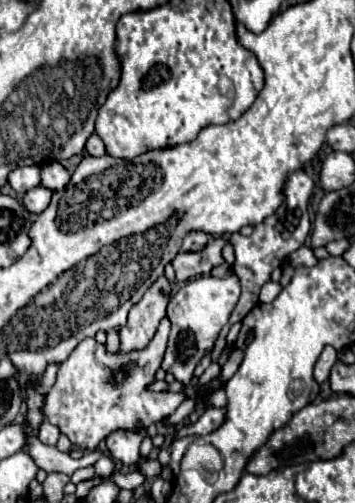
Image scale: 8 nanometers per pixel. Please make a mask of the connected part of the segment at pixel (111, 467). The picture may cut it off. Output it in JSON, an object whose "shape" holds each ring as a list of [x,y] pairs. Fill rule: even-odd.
{"shape":[[[100,457],[96,463],[94,463],[94,469],[96,469],[96,475],[100,475],[100,477],[110,477],[114,471],[116,471],[116,465],[114,465],[114,461],[110,459],[110,457]]]}

